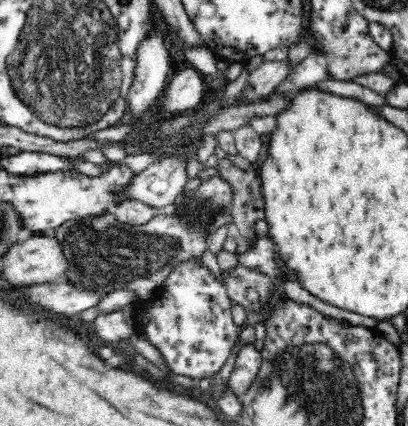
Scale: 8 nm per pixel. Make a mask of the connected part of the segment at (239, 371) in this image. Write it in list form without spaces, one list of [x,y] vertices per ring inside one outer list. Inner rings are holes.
[[[254,343],[244,344],[234,364],[234,370],[229,378],[229,389],[238,397],[250,387],[256,379],[260,369],[262,356],[260,350],[254,346]]]

